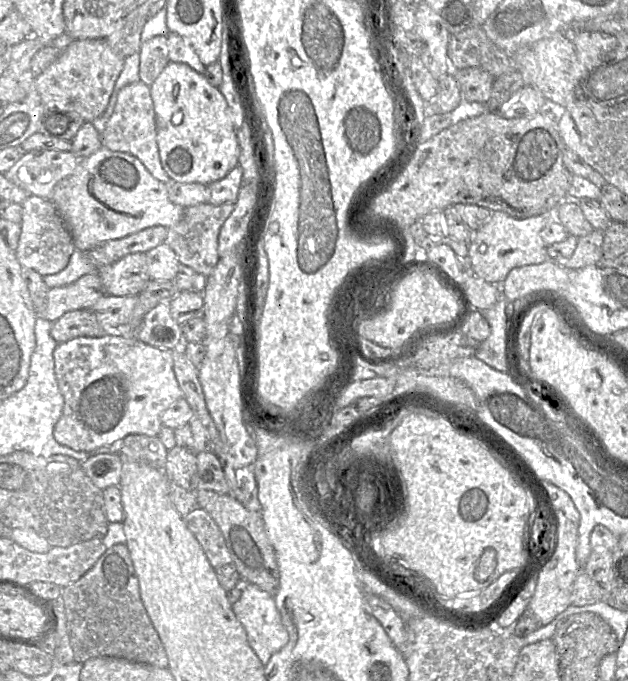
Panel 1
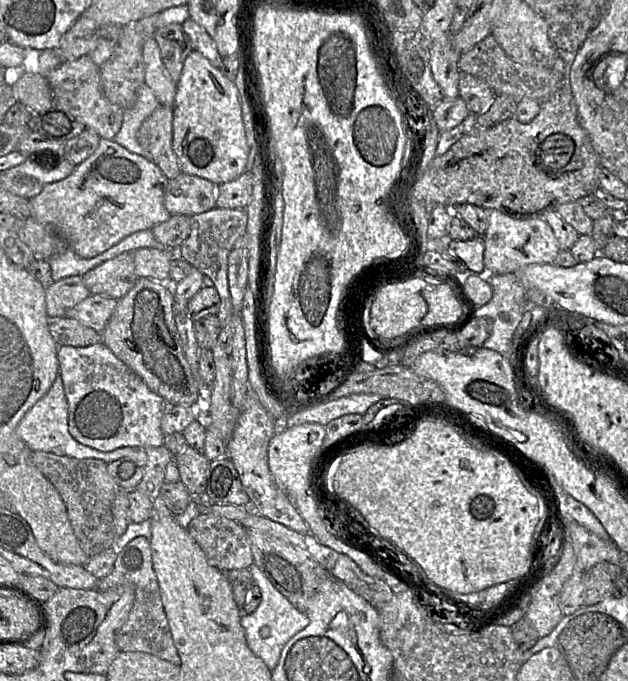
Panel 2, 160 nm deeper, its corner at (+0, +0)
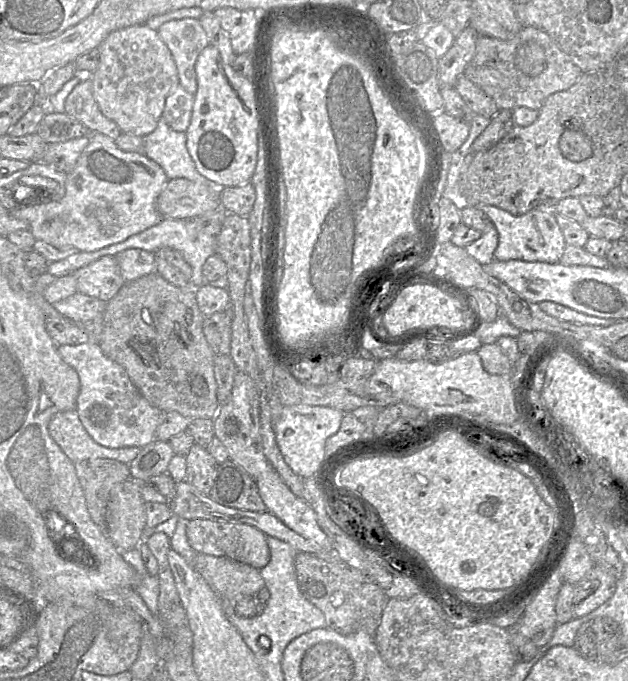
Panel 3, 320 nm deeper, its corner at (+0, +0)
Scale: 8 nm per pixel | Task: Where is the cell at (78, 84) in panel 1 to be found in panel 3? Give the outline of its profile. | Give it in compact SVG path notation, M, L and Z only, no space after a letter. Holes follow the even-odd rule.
M81 76L65 100L65 113L83 123L91 133L101 133L116 140L122 131L100 110L94 95L90 76Z

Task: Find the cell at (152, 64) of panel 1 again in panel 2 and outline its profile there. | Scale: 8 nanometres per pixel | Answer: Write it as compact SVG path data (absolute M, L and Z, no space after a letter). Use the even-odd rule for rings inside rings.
M171 23L158 28L153 38L161 53L161 58L170 79L177 83L181 77L184 62L193 51L191 41L182 24Z

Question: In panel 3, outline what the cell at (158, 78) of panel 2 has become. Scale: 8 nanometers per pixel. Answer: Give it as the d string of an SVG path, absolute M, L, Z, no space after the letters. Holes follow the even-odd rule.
M180 84L170 93L165 102L162 118L177 132L186 132L192 116L194 95Z

